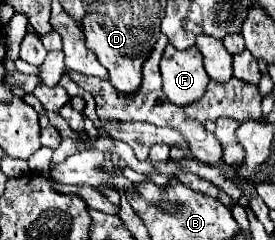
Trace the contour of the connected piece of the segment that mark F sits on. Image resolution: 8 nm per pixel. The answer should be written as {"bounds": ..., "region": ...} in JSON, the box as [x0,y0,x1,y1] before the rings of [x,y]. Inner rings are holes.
{"bounds":[161,45,209,107],"region":[[[167,45],[161,57],[161,75],[167,99],[179,107],[191,105],[203,97],[209,83],[197,47],[179,51],[173,45]]]}

